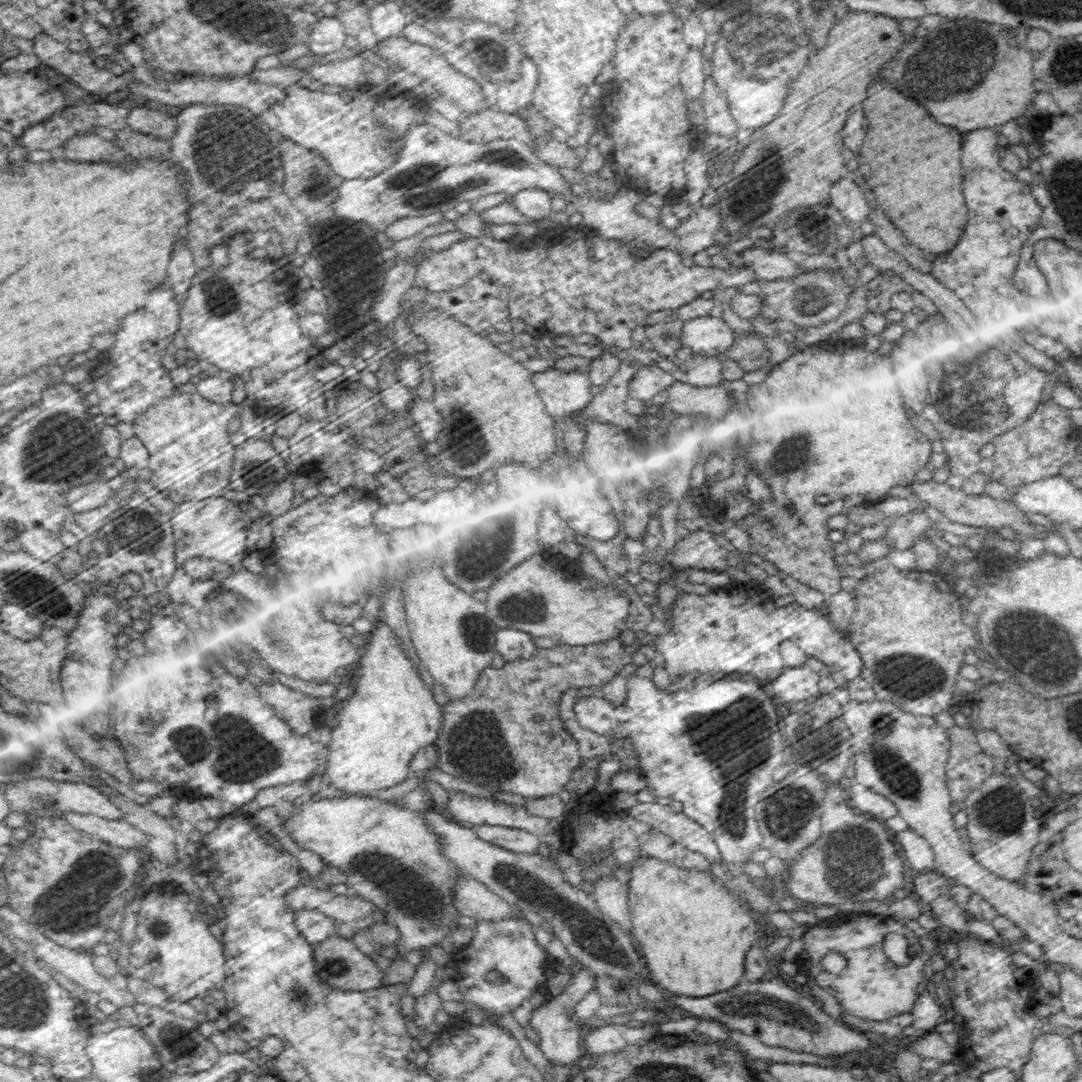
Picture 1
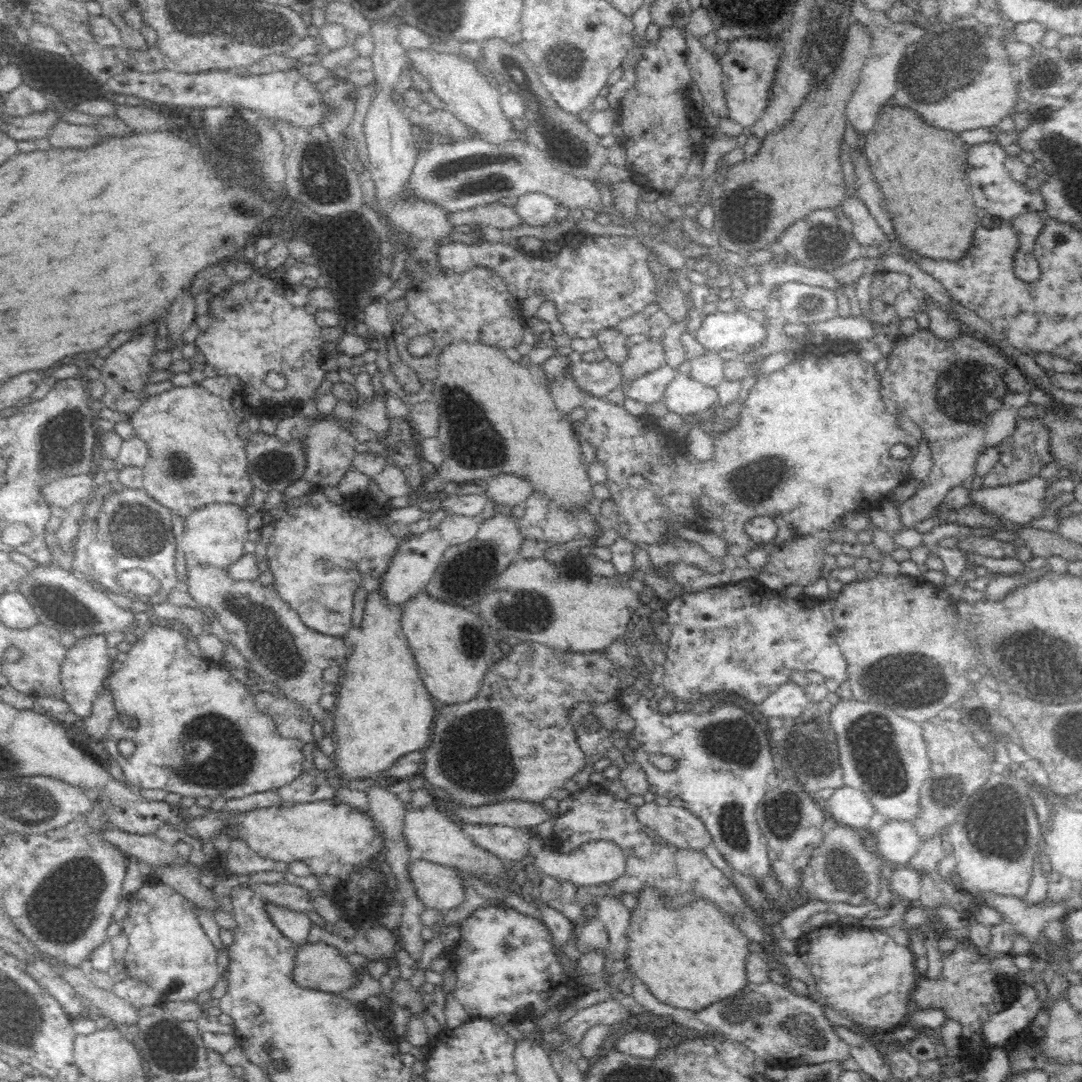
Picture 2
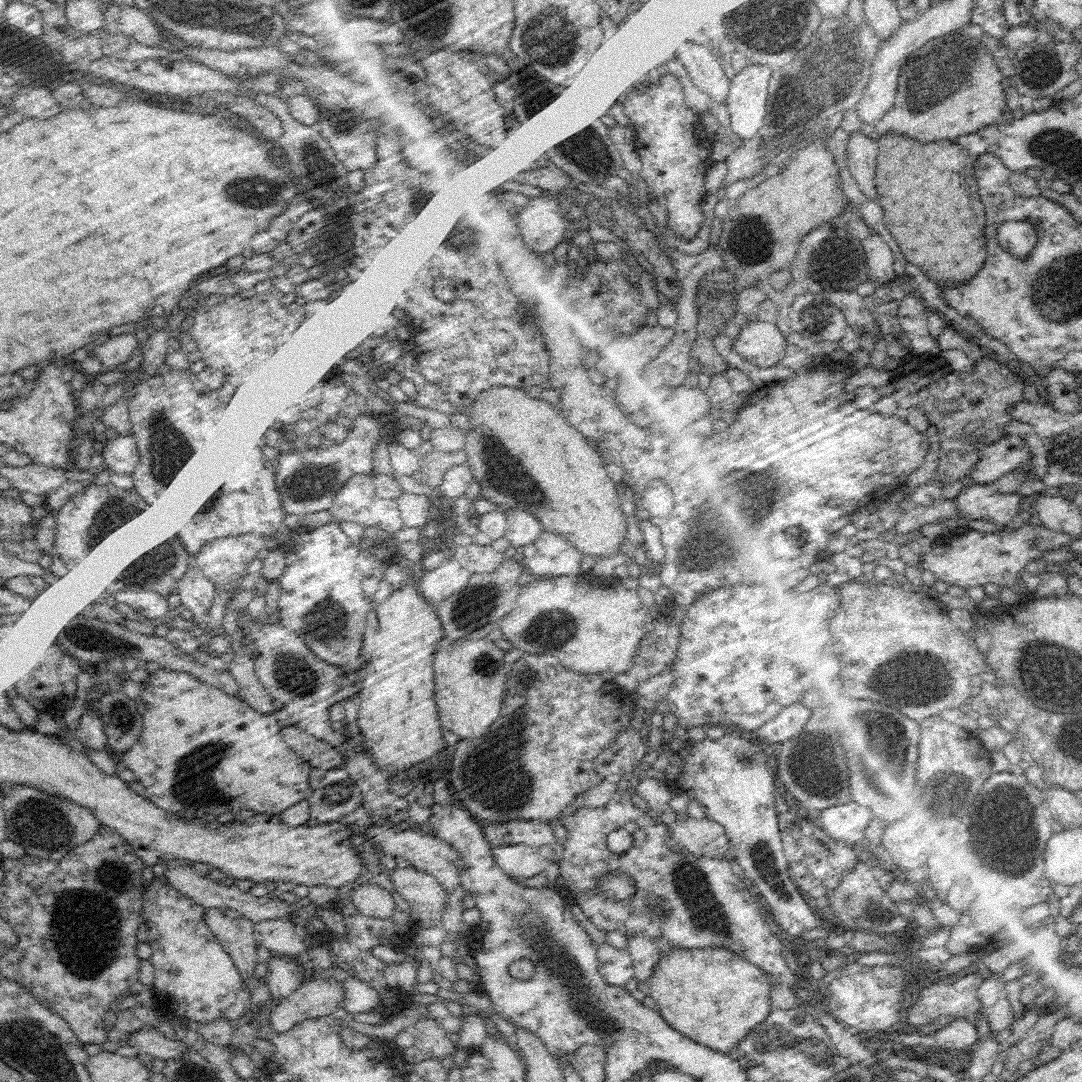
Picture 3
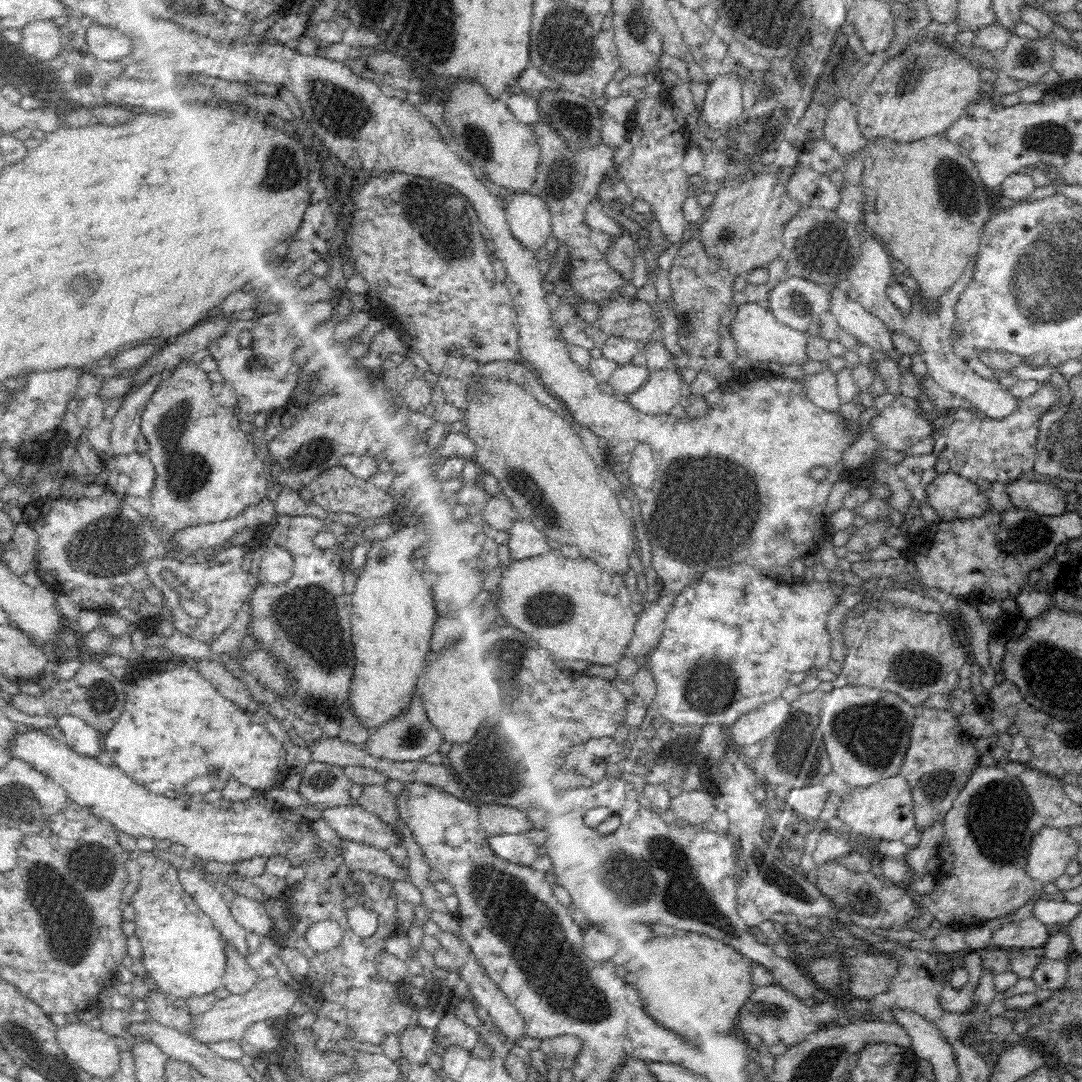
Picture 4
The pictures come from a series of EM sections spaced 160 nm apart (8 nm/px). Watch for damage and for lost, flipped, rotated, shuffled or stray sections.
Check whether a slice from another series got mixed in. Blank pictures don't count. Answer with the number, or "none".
none

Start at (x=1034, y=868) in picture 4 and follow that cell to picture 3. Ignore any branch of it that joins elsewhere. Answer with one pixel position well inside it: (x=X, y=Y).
(x=1071, y=856)

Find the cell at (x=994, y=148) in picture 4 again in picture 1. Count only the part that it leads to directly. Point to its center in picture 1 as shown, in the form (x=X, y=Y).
(x=1081, y=206)

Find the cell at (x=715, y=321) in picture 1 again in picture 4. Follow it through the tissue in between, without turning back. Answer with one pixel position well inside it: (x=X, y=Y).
(x=760, y=338)

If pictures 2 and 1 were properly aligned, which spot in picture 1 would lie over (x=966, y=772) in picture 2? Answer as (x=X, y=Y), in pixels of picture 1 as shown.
(x=972, y=769)

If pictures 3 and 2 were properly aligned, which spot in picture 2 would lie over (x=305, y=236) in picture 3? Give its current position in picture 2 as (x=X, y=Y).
(x=313, y=243)

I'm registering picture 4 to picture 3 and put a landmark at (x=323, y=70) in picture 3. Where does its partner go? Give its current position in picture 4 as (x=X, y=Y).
(x=323, y=67)

